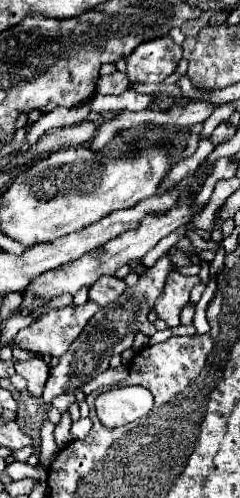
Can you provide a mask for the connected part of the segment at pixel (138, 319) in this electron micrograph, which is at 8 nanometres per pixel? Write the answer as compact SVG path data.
M162 256L148 272L144 272L138 278L136 286L126 288L124 294L120 294L110 306L100 308L90 318L90 322L86 324L82 334L70 344L70 348L60 358L60 362L50 370L50 378L46 382L44 394L42 394L42 400L46 404L50 404L52 398L64 394L70 386L76 386L78 382L82 386L88 380L92 380L98 372L108 370L112 354L122 354L124 350L132 350L132 340L140 332L140 324L148 320L148 312L154 308L156 298L162 294L162 288L164 288L164 282L166 282L166 276L168 276L170 268L172 268L170 258Z

